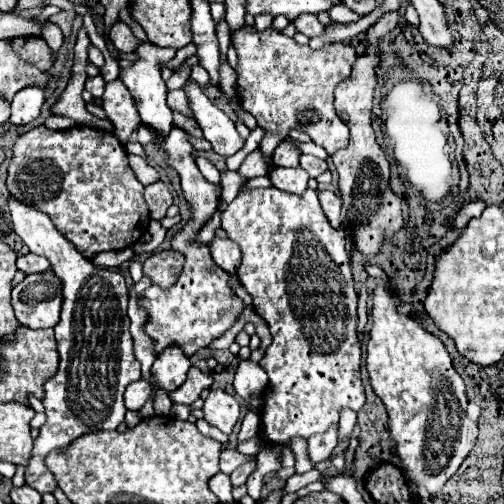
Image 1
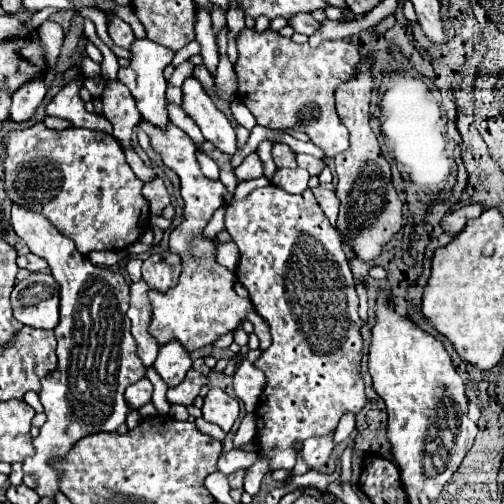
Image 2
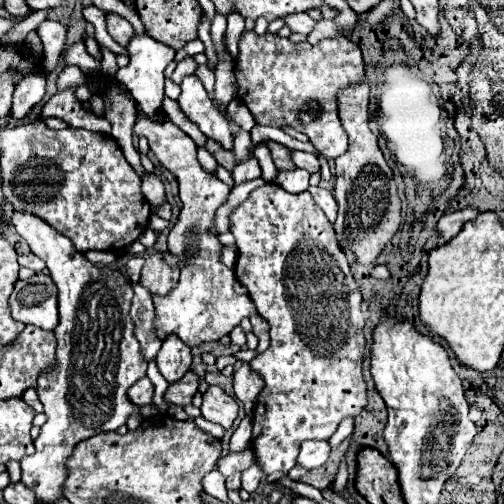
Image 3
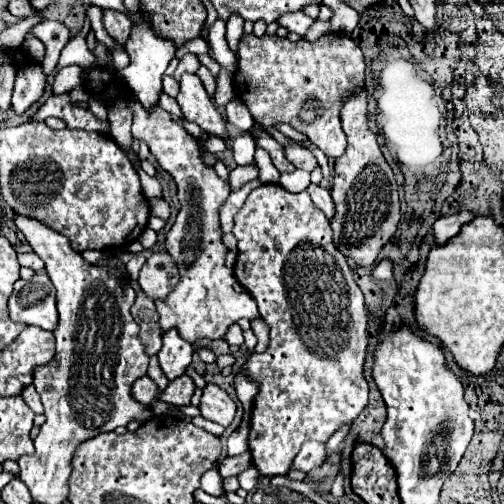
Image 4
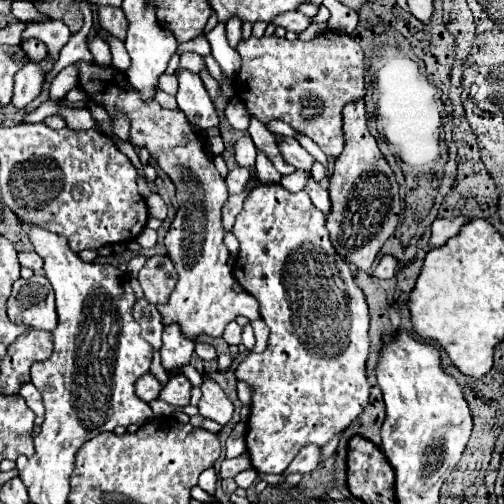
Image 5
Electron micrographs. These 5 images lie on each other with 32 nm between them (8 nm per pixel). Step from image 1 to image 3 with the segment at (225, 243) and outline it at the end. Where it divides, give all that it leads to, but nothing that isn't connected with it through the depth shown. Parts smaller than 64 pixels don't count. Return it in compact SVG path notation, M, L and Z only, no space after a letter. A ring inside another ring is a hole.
M222 246L222 254L220 254L220 260L224 266L228 268L234 268L236 264L236 258L238 258L238 250L236 246Z

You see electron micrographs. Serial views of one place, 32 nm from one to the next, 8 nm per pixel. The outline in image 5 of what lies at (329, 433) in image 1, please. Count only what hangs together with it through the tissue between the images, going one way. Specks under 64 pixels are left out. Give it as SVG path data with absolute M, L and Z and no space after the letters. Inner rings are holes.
M306 444L300 454L292 460L292 464L288 466L288 470L284 472L284 476L288 476L290 472L300 472L300 474L308 474L314 468L318 468L320 464L320 456L322 456L322 448L316 444Z

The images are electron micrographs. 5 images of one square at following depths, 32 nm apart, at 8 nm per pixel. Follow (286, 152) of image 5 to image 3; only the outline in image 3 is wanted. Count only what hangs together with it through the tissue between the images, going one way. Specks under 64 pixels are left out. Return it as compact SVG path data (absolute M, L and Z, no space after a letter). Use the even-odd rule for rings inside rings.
M292 150L292 160L296 162L296 166L298 166L298 168L306 168L310 174L320 172L320 160L318 160L314 154Z

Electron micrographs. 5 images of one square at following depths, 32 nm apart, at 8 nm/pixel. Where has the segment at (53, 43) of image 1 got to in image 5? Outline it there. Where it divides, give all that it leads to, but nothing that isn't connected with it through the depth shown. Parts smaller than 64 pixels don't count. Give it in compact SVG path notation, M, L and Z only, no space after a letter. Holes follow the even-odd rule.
M48 20L48 22L36 22L36 24L30 24L22 38L38 38L46 44L48 49L48 55L57 61L60 53L60 48L70 40L70 30L64 22L54 22L54 20Z

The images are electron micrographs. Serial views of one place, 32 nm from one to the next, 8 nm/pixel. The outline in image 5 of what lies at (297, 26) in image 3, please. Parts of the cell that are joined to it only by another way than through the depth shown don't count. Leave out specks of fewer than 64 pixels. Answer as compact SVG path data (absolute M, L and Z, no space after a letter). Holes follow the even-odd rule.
M286 12L286 14L276 16L276 22L274 24L276 26L282 26L282 28L286 28L290 32L300 34L300 32L304 32L312 24L312 18L304 16L302 12Z

